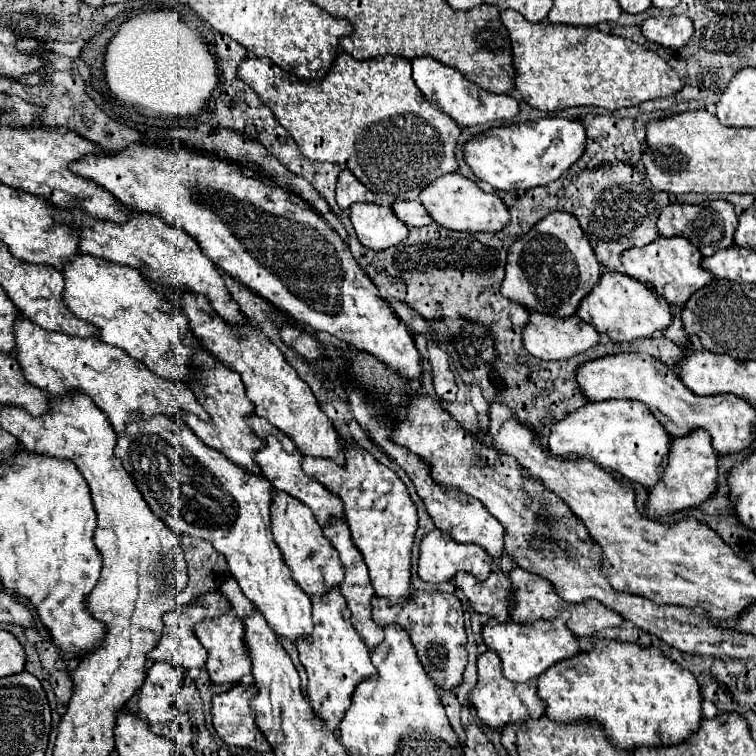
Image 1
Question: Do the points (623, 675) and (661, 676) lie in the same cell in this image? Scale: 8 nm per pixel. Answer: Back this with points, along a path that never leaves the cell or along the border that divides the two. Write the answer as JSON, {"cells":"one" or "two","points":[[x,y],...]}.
{"cells":"one","points":[[642,672]]}

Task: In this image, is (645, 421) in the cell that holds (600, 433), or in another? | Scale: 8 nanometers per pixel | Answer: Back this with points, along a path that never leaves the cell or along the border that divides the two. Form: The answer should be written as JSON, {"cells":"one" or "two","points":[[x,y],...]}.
{"cells":"one","points":[[623,427]]}

